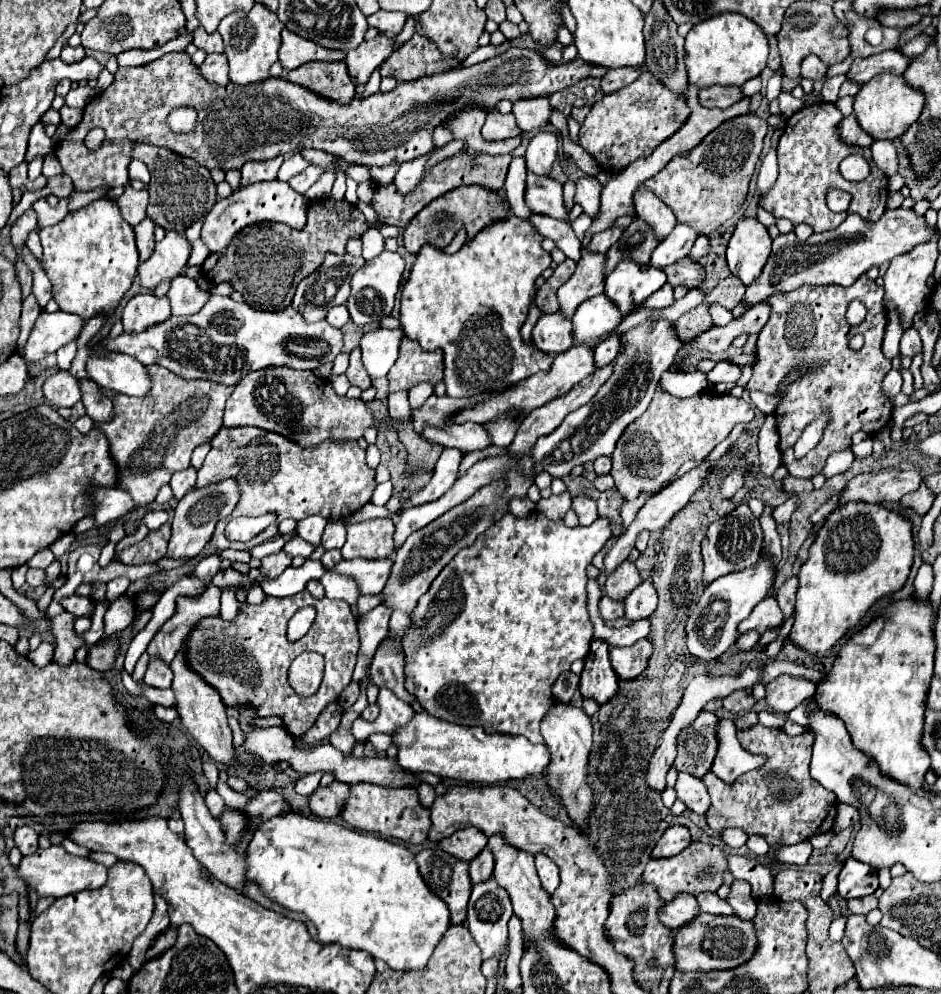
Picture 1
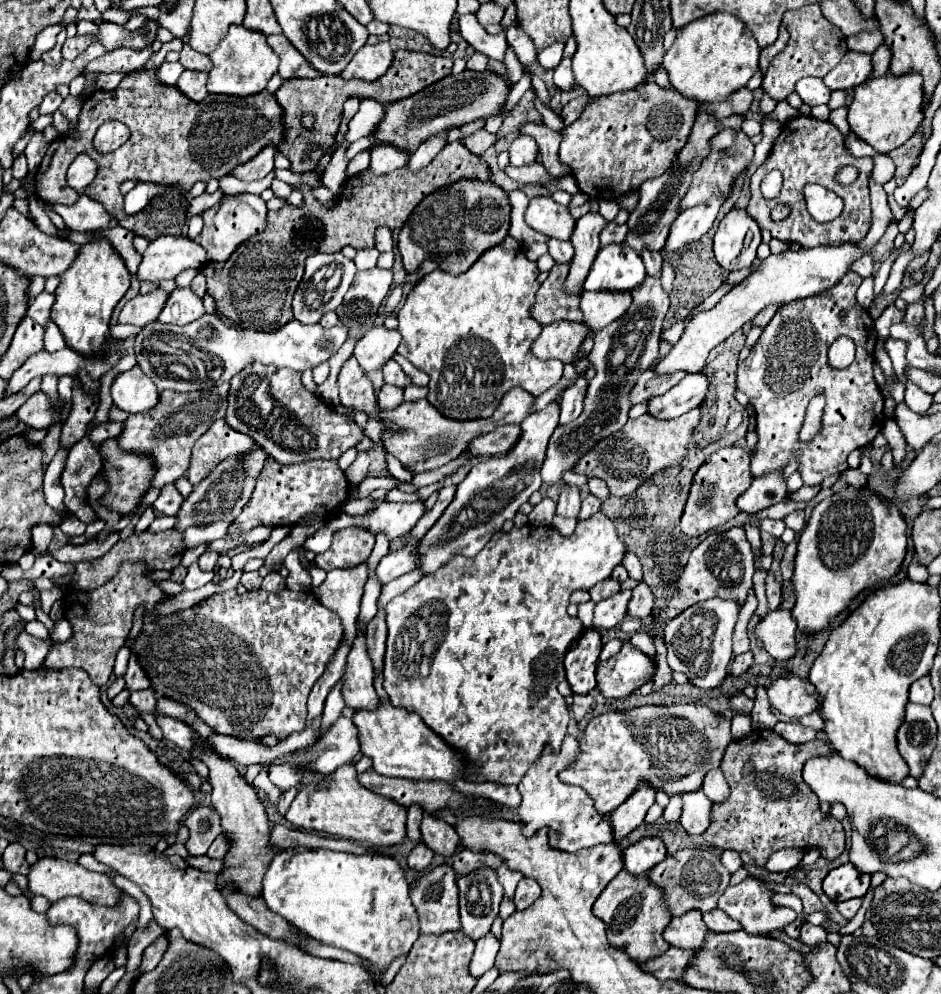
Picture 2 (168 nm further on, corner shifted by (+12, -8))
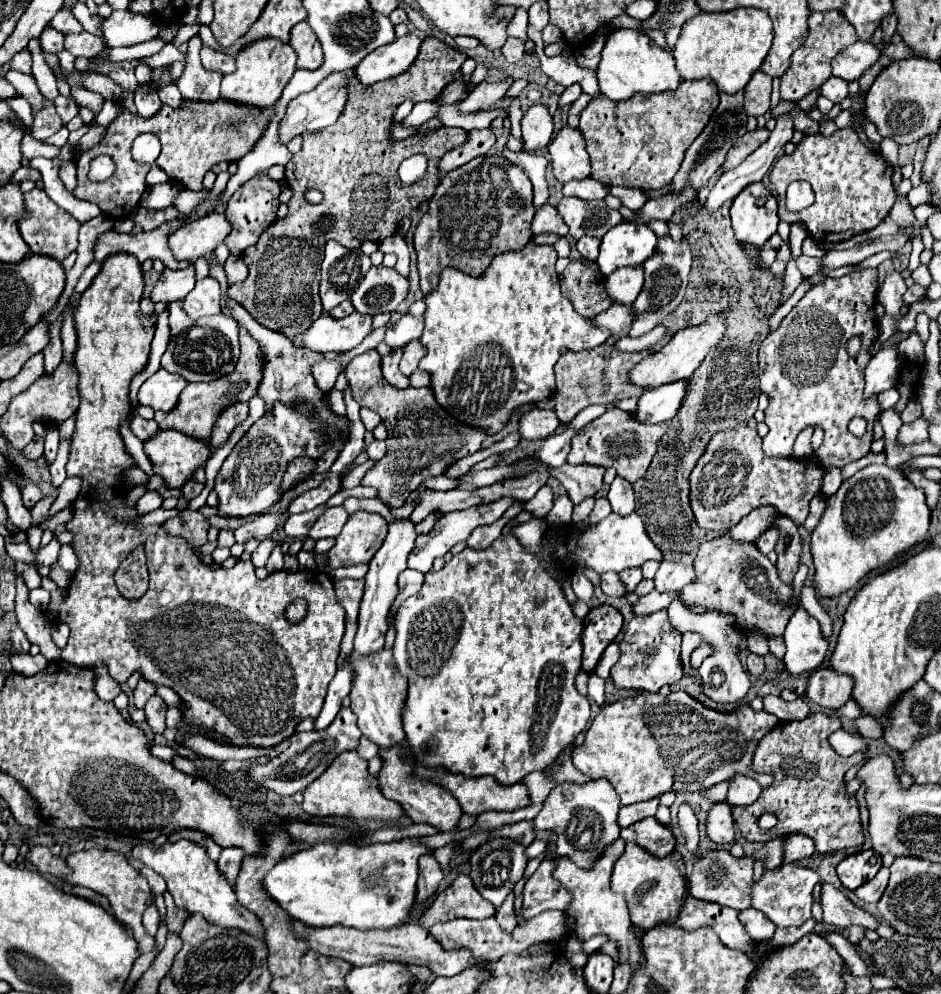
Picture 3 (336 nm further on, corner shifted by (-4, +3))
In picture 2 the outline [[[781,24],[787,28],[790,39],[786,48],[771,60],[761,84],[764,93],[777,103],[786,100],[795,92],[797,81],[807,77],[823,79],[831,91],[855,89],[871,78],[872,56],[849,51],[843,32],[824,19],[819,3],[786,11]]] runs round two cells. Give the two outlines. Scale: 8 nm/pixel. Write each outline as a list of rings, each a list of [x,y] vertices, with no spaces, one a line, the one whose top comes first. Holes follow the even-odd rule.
[[[819,3],[786,11],[781,24],[787,28],[790,39],[786,48],[771,60],[761,84],[764,93],[777,103],[795,92],[797,81],[807,77],[824,79],[849,51],[843,32],[824,19]]]
[[[852,50],[846,52],[840,63],[824,76],[823,83],[829,90],[857,88],[871,78],[872,56]]]

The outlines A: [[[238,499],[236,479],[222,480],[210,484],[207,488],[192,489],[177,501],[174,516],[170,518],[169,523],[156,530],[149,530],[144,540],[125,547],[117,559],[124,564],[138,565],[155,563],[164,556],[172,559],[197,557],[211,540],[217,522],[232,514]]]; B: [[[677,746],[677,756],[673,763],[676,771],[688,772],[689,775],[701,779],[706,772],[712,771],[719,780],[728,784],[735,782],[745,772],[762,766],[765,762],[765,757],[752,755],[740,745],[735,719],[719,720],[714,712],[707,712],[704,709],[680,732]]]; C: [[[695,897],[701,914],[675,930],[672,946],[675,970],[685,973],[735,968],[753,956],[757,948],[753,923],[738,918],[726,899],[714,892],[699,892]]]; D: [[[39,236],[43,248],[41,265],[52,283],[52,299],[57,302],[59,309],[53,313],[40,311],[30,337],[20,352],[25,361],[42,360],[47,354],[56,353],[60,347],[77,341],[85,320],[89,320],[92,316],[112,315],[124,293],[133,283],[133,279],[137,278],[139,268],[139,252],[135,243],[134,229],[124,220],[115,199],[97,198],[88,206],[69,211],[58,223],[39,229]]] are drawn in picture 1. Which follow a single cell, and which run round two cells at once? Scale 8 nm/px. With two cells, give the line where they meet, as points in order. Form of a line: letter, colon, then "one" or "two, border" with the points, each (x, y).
A: two, border (170, 522), (170, 534), (165, 555)
B: two, border (719, 720), (714, 726), (716, 750), (711, 761), (711, 770)
C: two, border (701, 913), (718, 913), (734, 915)
D: two, border (58, 309), (79, 315), (84, 321)

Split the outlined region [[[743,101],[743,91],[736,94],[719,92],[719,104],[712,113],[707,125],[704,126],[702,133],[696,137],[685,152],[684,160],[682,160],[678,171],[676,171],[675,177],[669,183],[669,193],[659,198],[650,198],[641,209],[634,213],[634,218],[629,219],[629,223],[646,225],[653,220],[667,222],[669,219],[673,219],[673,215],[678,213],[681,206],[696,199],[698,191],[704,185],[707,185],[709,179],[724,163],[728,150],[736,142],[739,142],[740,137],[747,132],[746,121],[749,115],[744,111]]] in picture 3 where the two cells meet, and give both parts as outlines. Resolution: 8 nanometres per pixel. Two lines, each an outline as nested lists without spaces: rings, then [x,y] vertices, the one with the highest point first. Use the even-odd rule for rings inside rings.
[[[739,91],[736,94],[721,93],[719,92],[719,104],[714,113],[708,120],[702,133],[696,137],[692,145],[690,145],[684,154],[684,160],[680,164],[675,177],[670,184],[670,190],[667,195],[681,194],[685,186],[691,186],[696,193],[707,185],[709,179],[718,171],[724,163],[728,150],[739,142],[740,137],[747,132],[746,121],[747,113],[744,111],[743,106],[744,93]]]
[[[685,186],[681,194],[663,195],[659,198],[650,198],[641,209],[634,213],[634,218],[629,219],[629,223],[646,225],[653,220],[667,222],[673,219],[673,215],[678,213],[681,206],[696,199],[697,193],[691,186]]]

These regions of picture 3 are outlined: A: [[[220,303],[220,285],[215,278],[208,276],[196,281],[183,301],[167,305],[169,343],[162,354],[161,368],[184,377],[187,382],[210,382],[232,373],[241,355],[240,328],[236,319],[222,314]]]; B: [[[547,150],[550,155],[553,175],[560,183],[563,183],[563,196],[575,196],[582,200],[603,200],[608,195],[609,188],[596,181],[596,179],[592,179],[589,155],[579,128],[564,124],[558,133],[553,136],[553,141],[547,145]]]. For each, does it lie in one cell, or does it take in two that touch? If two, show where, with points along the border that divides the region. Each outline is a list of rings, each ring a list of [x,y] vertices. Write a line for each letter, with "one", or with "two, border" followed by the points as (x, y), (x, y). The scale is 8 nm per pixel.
A: two, border (181, 302), (181, 308), (193, 319), (220, 313)
B: two, border (590, 176), (583, 179), (572, 179), (563, 184)

